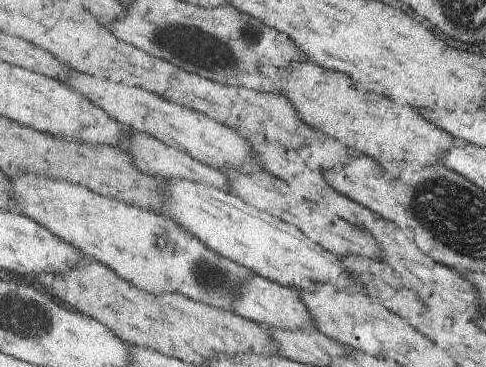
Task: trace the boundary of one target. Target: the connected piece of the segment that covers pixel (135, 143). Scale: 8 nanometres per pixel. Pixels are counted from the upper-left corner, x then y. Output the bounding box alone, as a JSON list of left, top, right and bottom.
[124,131,233,193]

